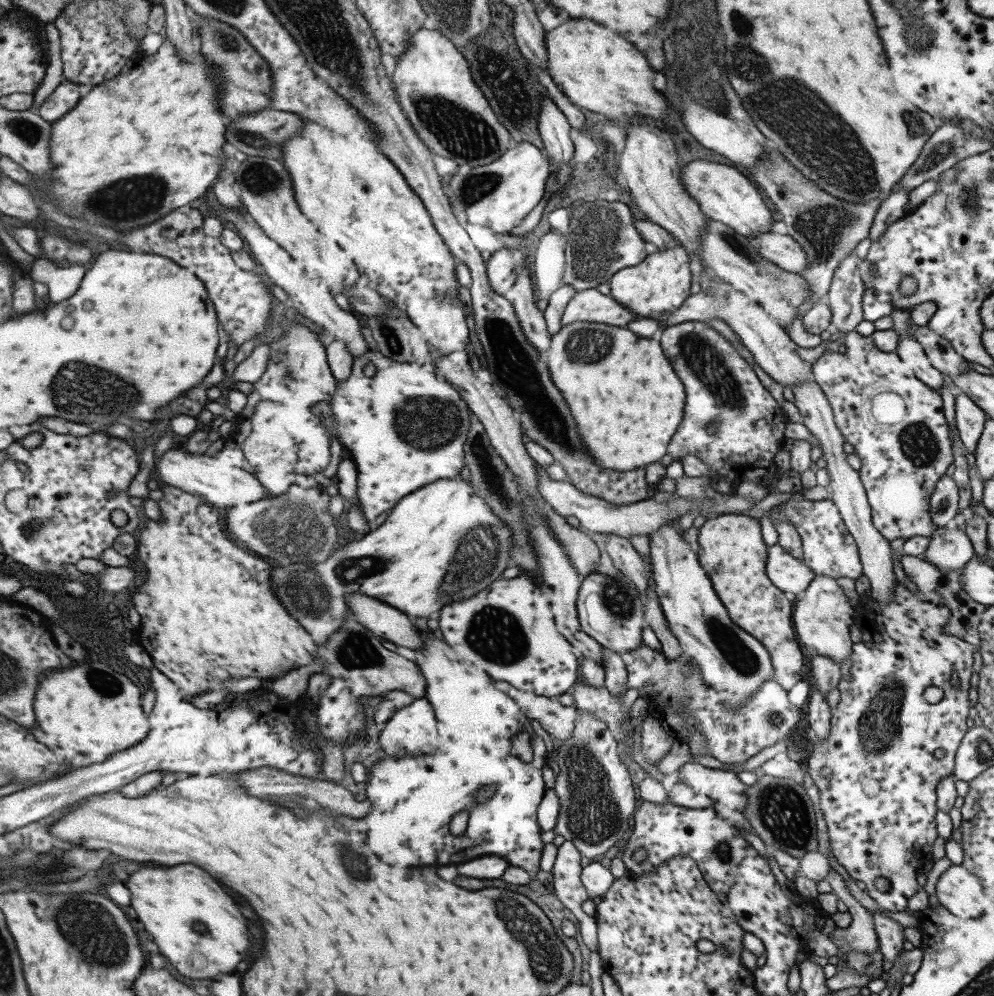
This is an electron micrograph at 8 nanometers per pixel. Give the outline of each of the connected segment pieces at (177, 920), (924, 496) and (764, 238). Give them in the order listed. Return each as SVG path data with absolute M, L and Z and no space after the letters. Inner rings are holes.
M198 866L140 868L128 876L126 888L132 894L132 908L138 920L180 974L190 978L232 974L250 954L252 940L246 918L234 904L234 898Z
M855 330L849 332L843 339L846 352L823 352L812 365L813 380L820 386L827 396L833 410L834 420L838 430L841 430L844 441L854 447L855 454L862 462L859 477L867 492L867 499L871 508L873 525L878 532L889 541L895 538L909 539L913 536L927 536L930 538L926 554L922 558L935 564L939 570L958 570L974 556L974 547L965 531L954 528L945 532L938 528L932 520L930 512L931 494L936 488L939 478L953 463L953 448L951 432L944 417L942 397L934 389L922 383L904 366L898 354L884 352L873 343L872 337L865 337ZM880 394L894 394L898 400L904 402L904 414L894 422L880 422L878 414L874 412L874 400Z
M773 231L760 236L748 237L754 248L762 258L773 262L776 266L788 272L803 271L807 267L806 253L801 249L800 243L786 234L775 234Z

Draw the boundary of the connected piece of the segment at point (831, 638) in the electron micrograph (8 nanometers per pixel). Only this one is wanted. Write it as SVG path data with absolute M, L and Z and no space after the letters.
M823 574L816 575L794 602L792 622L799 642L808 650L814 650L816 656L828 656L838 661L840 666L852 655L853 642L849 637L849 626L856 619L857 614L836 579Z

